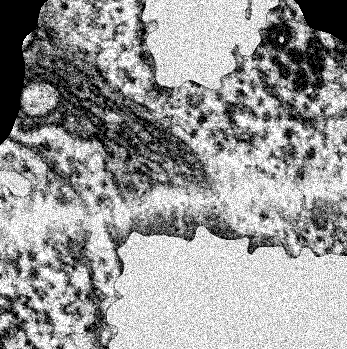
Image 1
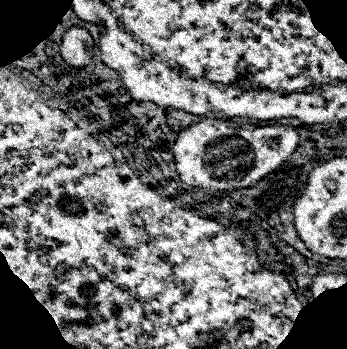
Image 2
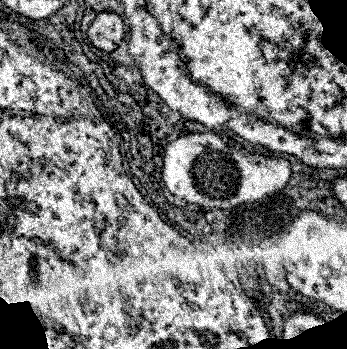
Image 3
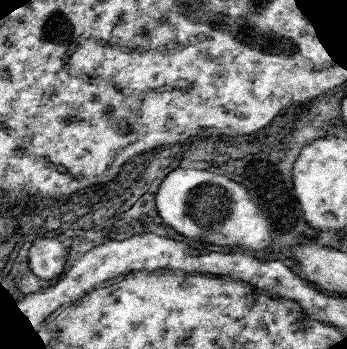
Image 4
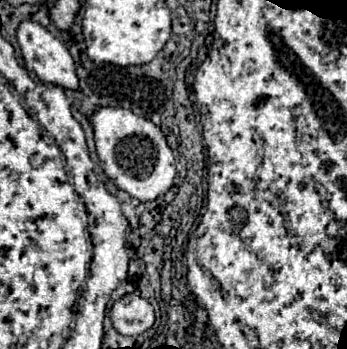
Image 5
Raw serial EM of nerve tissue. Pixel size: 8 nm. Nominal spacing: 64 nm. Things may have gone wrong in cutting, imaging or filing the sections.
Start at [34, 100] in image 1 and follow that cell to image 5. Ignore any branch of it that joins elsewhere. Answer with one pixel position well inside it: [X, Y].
[132, 315]

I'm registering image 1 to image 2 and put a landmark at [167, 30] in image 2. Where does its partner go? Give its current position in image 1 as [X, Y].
[40, 192]

